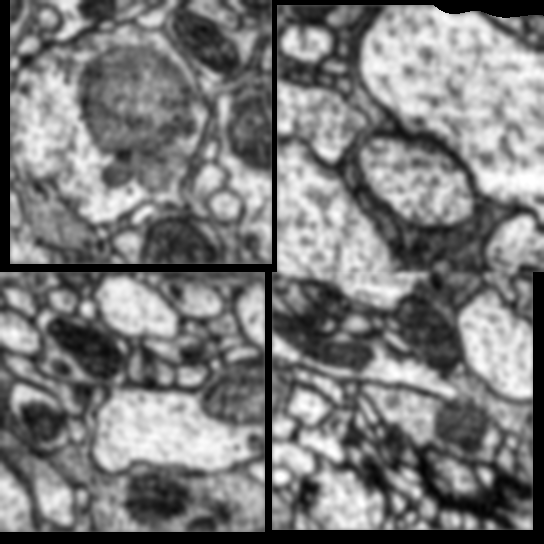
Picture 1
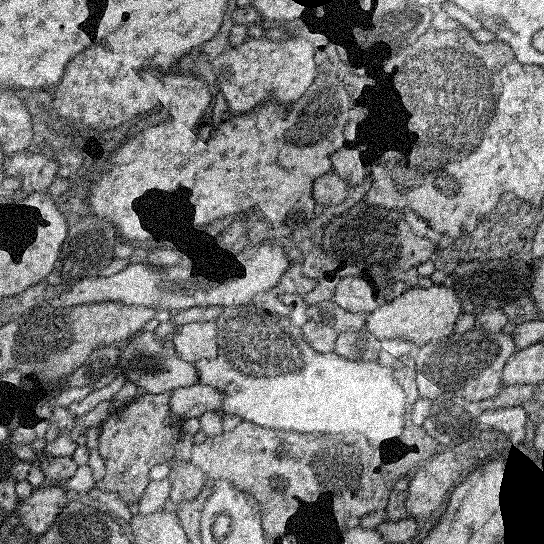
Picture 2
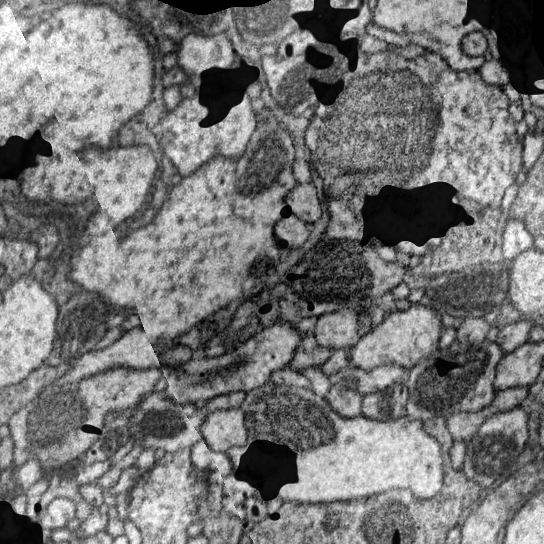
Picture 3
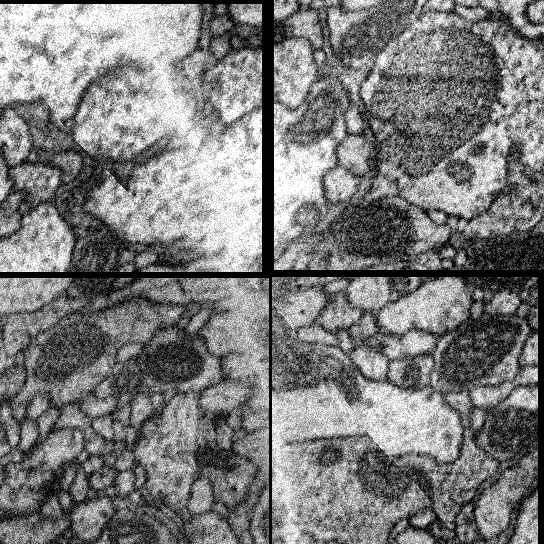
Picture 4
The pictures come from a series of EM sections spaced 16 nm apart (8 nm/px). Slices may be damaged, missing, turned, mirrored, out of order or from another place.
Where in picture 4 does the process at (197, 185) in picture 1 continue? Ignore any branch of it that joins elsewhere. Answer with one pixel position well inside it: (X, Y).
(352, 153)

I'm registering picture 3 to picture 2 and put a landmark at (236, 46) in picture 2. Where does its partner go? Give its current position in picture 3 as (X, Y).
(173, 109)

